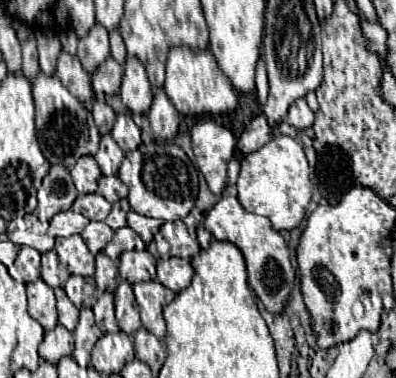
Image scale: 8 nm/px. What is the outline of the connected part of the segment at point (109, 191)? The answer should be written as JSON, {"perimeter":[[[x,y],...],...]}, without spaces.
{"perimeter":[[[102,176],[98,180],[98,194],[114,204],[116,200],[128,196],[128,186],[120,178],[116,178],[116,176],[110,176],[110,178]]]}

